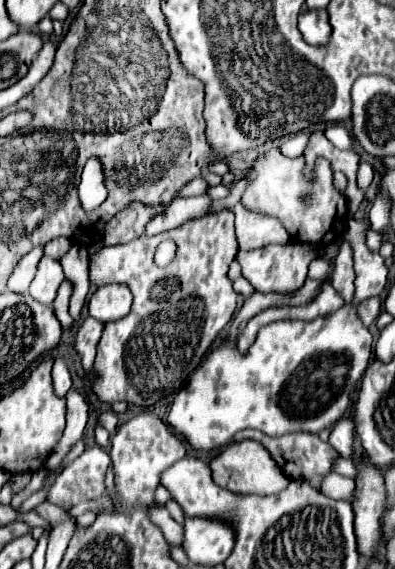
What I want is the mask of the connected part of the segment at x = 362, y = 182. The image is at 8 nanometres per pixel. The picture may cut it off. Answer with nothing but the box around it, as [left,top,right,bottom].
[357,162,373,190]

